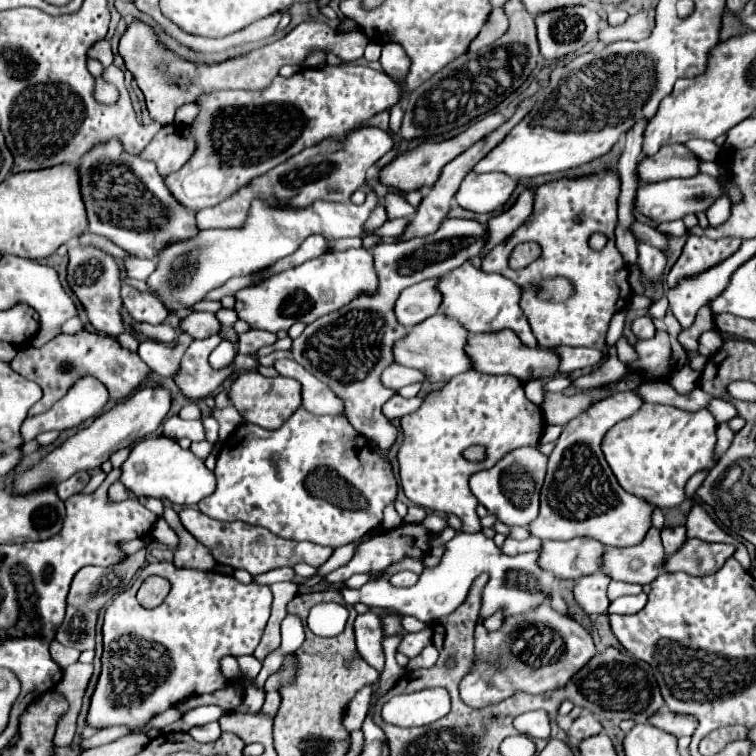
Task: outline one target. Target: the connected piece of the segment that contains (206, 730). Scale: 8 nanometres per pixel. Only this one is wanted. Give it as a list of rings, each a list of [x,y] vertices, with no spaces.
[[[219,721],[201,725],[201,727],[191,727],[191,729],[189,729],[189,735],[191,735],[193,739],[197,739],[197,741],[215,741],[215,739],[219,739],[219,735],[221,735]]]

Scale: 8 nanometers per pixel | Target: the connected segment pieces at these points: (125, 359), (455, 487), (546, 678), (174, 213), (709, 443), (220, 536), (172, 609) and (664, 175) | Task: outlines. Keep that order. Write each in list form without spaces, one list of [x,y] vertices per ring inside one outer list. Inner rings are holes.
[[[81,331],[75,335],[63,333],[39,349],[35,349],[35,347],[23,349],[15,355],[11,367],[13,367],[13,371],[21,373],[29,381],[35,381],[43,389],[41,401],[37,401],[33,405],[29,415],[51,409],[69,391],[71,383],[85,375],[99,379],[107,387],[111,399],[119,401],[119,399],[129,397],[133,391],[137,391],[139,385],[145,381],[145,377],[151,373],[151,369],[147,369],[147,365],[141,361],[141,357],[137,353],[121,349],[117,339],[107,337],[103,333],[95,333],[95,331]]]
[[[467,371],[463,375],[453,377],[449,383],[445,383],[441,389],[431,391],[423,397],[423,405],[401,419],[401,431],[403,441],[399,447],[399,469],[401,469],[401,485],[405,495],[419,507],[431,509],[437,513],[453,513],[463,521],[465,533],[477,533],[481,531],[479,515],[477,515],[477,497],[471,495],[469,489],[469,477],[481,469],[489,469],[499,459],[503,459],[509,451],[535,445],[539,443],[545,429],[545,417],[541,413],[541,407],[533,405],[523,391],[523,383],[517,377],[509,375],[485,375],[479,371]],[[469,445],[483,445],[487,447],[487,459],[481,463],[471,463],[461,457],[461,451]]]
[[[541,605],[537,609],[537,613],[509,617],[501,625],[501,629],[495,633],[489,633],[481,623],[477,623],[477,627],[475,627],[475,655],[479,657],[481,667],[473,669],[467,677],[463,677],[463,681],[459,683],[459,693],[461,693],[461,699],[469,707],[475,707],[475,709],[495,705],[495,703],[507,699],[509,695],[513,695],[515,691],[541,695],[545,691],[565,687],[569,683],[569,679],[595,657],[595,653],[597,653],[595,643],[593,643],[593,637],[589,635],[589,631],[585,631],[577,621],[557,613],[551,605]]]
[[[109,141],[85,153],[79,167],[89,231],[109,237],[127,253],[143,259],[157,259],[159,251],[167,245],[191,239],[199,233],[195,211],[177,203],[151,161],[139,161],[139,155],[123,153],[119,141]]]
[[[655,403],[645,405],[635,417],[615,425],[615,429],[607,433],[607,437],[603,437],[605,459],[611,465],[621,487],[637,497],[655,501],[655,505],[659,505],[661,509],[681,505],[685,501],[687,481],[697,471],[711,471],[717,465],[715,445],[717,445],[717,421],[707,409],[683,411],[671,405],[655,405]]]
[[[185,507],[179,513],[185,529],[199,541],[203,543],[211,555],[215,557],[215,561],[219,565],[227,565],[231,569],[245,569],[251,575],[261,575],[267,573],[271,569],[279,569],[279,567],[294,567],[298,563],[308,563],[313,567],[321,567],[333,553],[331,547],[321,547],[309,541],[287,541],[281,539],[277,535],[273,535],[269,529],[257,527],[257,525],[249,525],[243,521],[233,521],[233,523],[225,523],[225,521],[217,521],[207,517],[205,513],[201,513],[195,507]]]
[[[173,563],[147,565],[133,587],[117,595],[105,611],[103,667],[91,697],[87,725],[95,729],[123,725],[129,733],[145,733],[149,739],[159,737],[161,729],[143,731],[151,717],[189,697],[227,687],[229,681],[219,671],[221,657],[255,651],[269,619],[271,601],[269,587],[243,585],[233,575],[179,569]],[[149,575],[163,575],[171,583],[165,601],[153,609],[141,607],[135,599],[141,581]]]
[[[669,145],[653,157],[639,163],[641,181],[663,181],[671,177],[695,177],[699,173],[699,157],[685,145]]]

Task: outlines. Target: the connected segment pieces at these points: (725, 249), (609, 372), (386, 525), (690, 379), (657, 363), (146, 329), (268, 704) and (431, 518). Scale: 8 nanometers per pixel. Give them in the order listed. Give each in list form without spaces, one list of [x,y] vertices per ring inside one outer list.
[[[691,235],[683,247],[681,257],[673,265],[673,269],[667,275],[667,287],[673,289],[677,283],[685,277],[695,277],[701,271],[707,271],[715,267],[717,263],[731,257],[741,245],[741,239],[735,237],[723,237],[723,239],[709,239],[705,235]]]
[[[613,345],[609,348],[613,348],[609,350],[609,359],[597,371],[591,371],[591,373],[577,377],[573,381],[573,385],[579,385],[583,389],[591,389],[591,387],[597,387],[597,385],[603,385],[603,383],[609,383],[609,381],[617,381],[617,379],[621,379],[629,373],[629,369],[617,359],[616,346]]]
[[[389,505],[389,507],[385,509],[385,517],[383,517],[381,529],[393,529],[393,527],[399,527],[399,525],[403,525],[403,519],[397,515],[395,507]]]
[[[689,363],[669,381],[679,393],[689,393],[691,389],[695,389],[697,385],[699,385],[699,373],[697,371],[693,371],[691,367],[689,367]]]
[[[657,331],[655,337],[640,340],[634,348],[639,353],[639,361],[633,365],[635,371],[645,371],[645,373],[655,373],[657,377],[667,377],[669,359],[671,359],[671,345],[669,345],[667,331]]]
[[[123,311],[123,321],[127,321],[127,327],[137,329],[139,333],[143,333],[149,339],[161,341],[161,343],[173,343],[177,339],[177,329],[173,329],[167,323],[159,323],[159,325],[149,325],[149,323],[137,323],[131,321],[131,317],[127,317],[127,311]]]
[[[277,691],[266,692],[263,709],[261,709],[261,711],[265,711],[265,713],[267,713],[267,715],[271,715],[271,717],[275,717],[275,713],[277,713],[277,709],[279,709],[280,703],[281,697]]]
[[[427,515],[423,519],[423,525],[429,525],[429,529],[433,533],[439,533],[439,531],[443,531],[447,527],[447,519],[445,517],[439,517],[439,515]]]

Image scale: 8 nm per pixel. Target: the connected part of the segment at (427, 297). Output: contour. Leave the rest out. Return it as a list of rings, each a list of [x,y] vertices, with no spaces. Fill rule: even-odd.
[[[427,279],[407,287],[401,293],[395,305],[395,315],[401,325],[411,329],[439,311],[441,293],[437,289],[437,283],[437,279]]]

